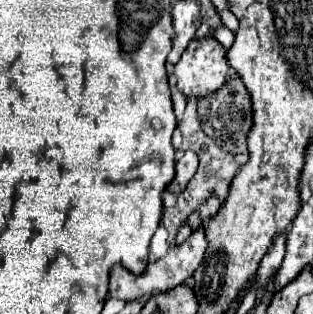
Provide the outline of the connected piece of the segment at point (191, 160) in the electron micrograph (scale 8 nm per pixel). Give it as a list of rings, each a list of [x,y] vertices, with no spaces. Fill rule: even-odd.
[[[184,152],[182,158],[176,162],[176,174],[174,180],[168,184],[168,190],[174,194],[184,190],[186,182],[190,182],[190,178],[196,174],[196,168],[198,168],[198,156],[194,152]]]

